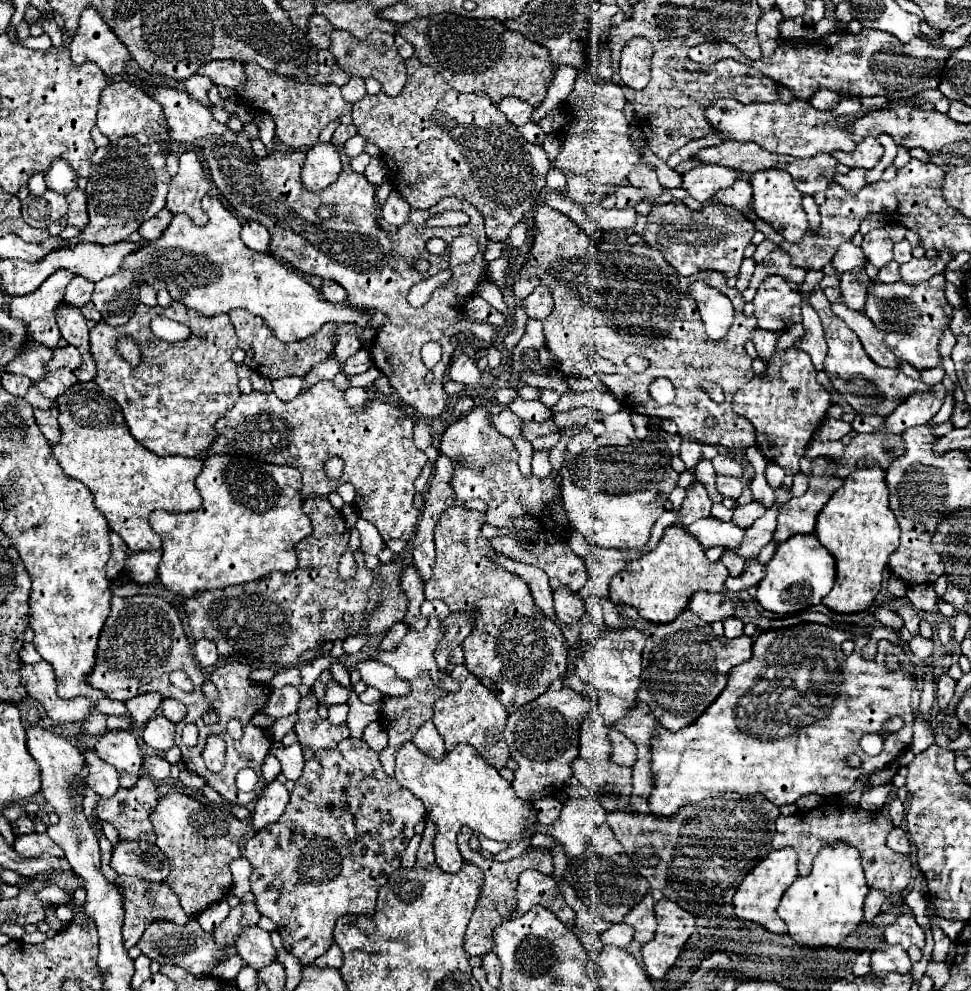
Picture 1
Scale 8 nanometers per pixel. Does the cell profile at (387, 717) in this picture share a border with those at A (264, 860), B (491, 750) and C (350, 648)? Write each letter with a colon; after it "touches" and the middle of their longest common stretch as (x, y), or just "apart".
A: touches (383, 767)
B: touches (433, 705)
C: apart

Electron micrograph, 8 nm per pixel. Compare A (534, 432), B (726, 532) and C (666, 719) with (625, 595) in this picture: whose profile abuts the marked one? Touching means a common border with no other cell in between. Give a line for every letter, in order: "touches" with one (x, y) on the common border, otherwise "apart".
A: apart
B: touches (695, 539)
C: touches (665, 623)

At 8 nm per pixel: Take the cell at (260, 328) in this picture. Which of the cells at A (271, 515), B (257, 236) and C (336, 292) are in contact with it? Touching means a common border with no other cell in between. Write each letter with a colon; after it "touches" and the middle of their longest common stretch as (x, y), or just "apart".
A: apart
B: apart
C: apart

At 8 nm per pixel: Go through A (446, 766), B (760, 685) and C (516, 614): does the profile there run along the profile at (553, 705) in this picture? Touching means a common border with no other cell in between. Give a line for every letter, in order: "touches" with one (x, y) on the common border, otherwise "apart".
A: touches (517, 795)
B: apart
C: touches (529, 701)

